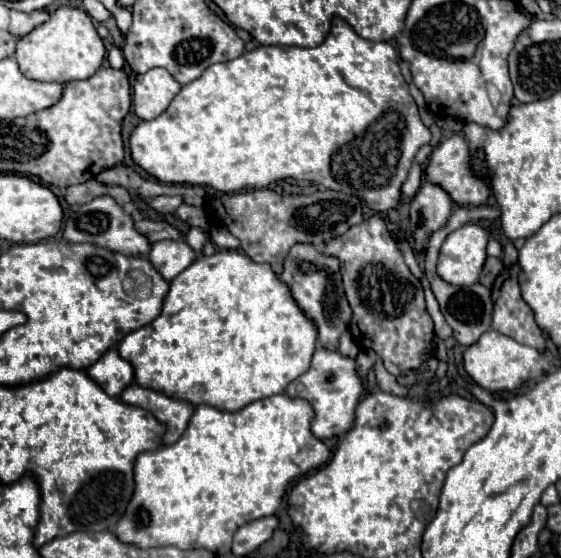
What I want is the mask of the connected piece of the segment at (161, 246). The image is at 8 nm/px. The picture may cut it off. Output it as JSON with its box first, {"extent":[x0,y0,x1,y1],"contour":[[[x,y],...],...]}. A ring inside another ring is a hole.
{"extent":[148,240,196,282],"contour":[[[162,240],[152,244],[148,260],[170,282],[196,260],[196,252],[184,240]]]}

